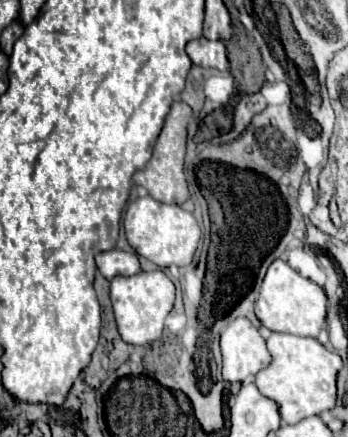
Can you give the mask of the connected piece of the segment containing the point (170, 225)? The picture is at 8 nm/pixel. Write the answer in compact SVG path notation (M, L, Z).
M150 195L138 197L136 201L132 201L128 205L126 215L124 215L124 231L126 231L126 239L128 239L130 247L138 255L156 263L158 267L188 265L194 257L194 251L196 251L196 245L200 239L200 227L192 213L180 209L178 205L160 203L160 201L152 199Z

